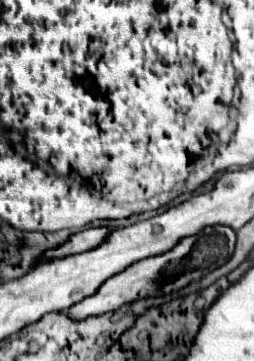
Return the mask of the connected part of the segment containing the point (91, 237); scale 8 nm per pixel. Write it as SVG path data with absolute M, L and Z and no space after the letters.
M93 226L93 228L85 228L85 230L81 230L81 232L75 232L75 234L71 234L71 238L69 238L63 246L51 250L51 252L47 254L47 260L59 258L59 256L77 254L77 252L93 250L93 248L97 248L99 244L103 244L109 234L111 234L111 230L105 228L105 226L97 226L97 228Z

